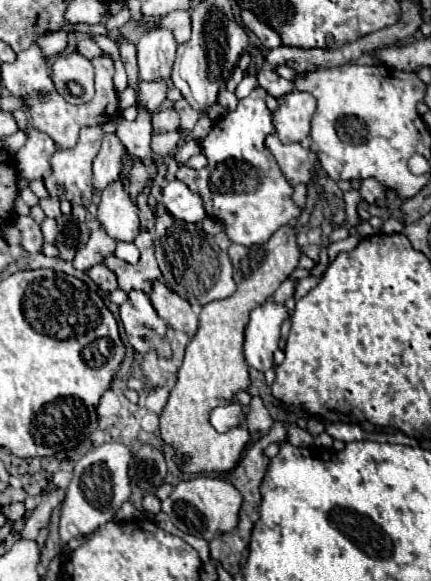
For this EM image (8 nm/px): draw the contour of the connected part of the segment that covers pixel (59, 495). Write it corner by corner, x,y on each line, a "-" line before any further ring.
57,488
53,494
47,494
41,498
41,504
33,510
33,514
27,518
23,530
21,530
21,538
25,540
35,540
39,530
45,528
49,524
49,516
53,506
57,506
63,500
63,488

